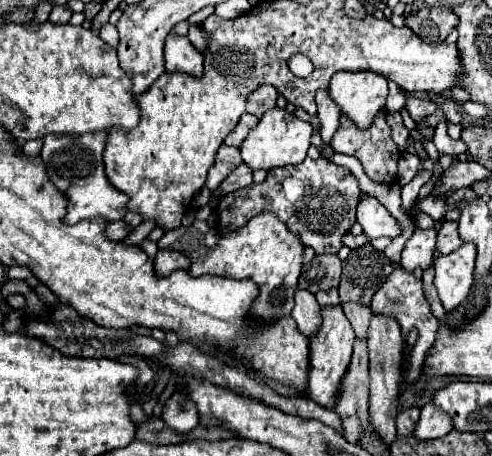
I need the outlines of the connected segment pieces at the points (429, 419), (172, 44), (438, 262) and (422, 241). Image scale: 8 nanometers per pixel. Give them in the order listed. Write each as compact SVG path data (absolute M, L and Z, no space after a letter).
M427 403L421 411L421 419L415 427L417 439L437 439L447 435L453 429L451 415L447 415L441 407L435 407L433 403Z
M169 33L165 39L165 69L169 73L189 73L189 75L203 75L203 55L199 55L199 51L191 45L191 41L187 37Z
M463 243L457 251L435 259L435 287L447 311L455 309L469 293L475 273L475 245Z
M415 229L411 239L405 243L405 249L401 253L401 265L407 271L413 271L421 267L423 271L433 263L433 247L437 241L435 229Z

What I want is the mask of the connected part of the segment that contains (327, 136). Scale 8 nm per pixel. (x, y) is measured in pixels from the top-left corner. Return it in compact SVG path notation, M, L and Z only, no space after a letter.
M327 89L319 91L319 95L315 97L315 101L317 101L317 117L319 117L319 121L321 121L321 139L323 139L323 143L327 143L327 141L331 141L333 133L335 133L337 127L339 127L341 111L339 111L339 107L335 107L335 103L331 101Z

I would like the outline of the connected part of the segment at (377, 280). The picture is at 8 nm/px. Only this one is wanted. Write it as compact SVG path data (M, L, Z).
M371 243L351 249L349 257L343 261L343 275L339 285L341 303L357 301L369 305L375 291L383 285L391 271L391 261Z

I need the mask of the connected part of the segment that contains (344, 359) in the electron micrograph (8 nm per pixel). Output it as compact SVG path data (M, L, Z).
M341 305L321 307L321 317L323 317L323 323L321 323L319 331L311 337L311 367L309 367L307 397L313 399L315 403L319 403L321 407L331 409L331 407L335 407L335 391L351 361L355 333L353 333L353 327L347 321Z

